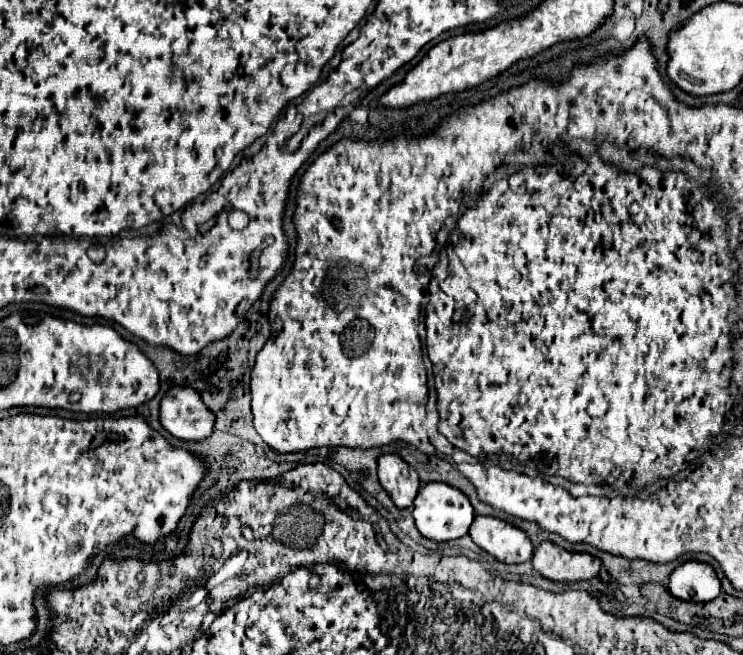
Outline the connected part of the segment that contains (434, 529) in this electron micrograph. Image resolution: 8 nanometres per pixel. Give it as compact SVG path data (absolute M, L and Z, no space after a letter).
M425 484L421 486L415 502L413 502L413 516L415 516L415 524L417 530L435 542L449 542L449 540L457 540L461 536L467 534L473 518L475 518L475 510L469 502L469 498L447 484Z

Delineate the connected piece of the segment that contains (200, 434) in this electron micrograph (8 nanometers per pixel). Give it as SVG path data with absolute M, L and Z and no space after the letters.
M169 388L161 400L159 414L163 428L175 438L197 442L213 432L215 416L193 388Z

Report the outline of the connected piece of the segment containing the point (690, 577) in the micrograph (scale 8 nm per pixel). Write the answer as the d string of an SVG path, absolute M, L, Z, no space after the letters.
M685 562L669 576L669 592L687 602L709 602L719 596L721 584L715 570L705 562Z

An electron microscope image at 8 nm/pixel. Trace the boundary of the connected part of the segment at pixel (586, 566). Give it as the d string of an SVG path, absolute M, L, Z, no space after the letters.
M543 542L535 548L533 568L555 582L579 582L599 576L603 564L591 554L567 552L553 542Z

